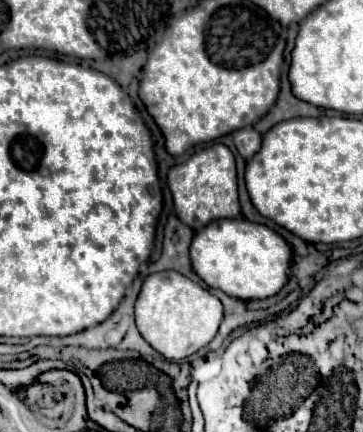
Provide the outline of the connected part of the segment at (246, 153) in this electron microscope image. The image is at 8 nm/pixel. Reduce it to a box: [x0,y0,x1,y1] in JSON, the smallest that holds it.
[233,126,261,160]

